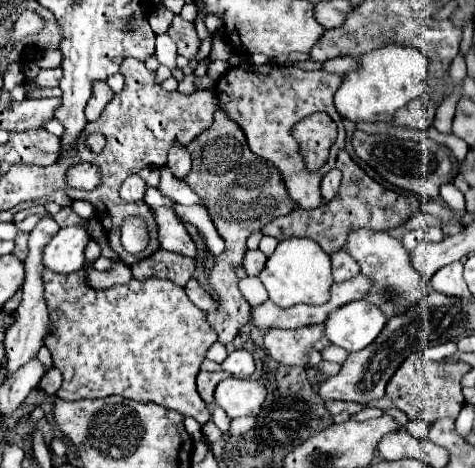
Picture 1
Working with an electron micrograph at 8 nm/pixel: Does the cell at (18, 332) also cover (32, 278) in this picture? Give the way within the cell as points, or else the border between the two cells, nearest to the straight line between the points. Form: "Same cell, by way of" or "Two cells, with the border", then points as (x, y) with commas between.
Same cell, by way of (27, 307)

